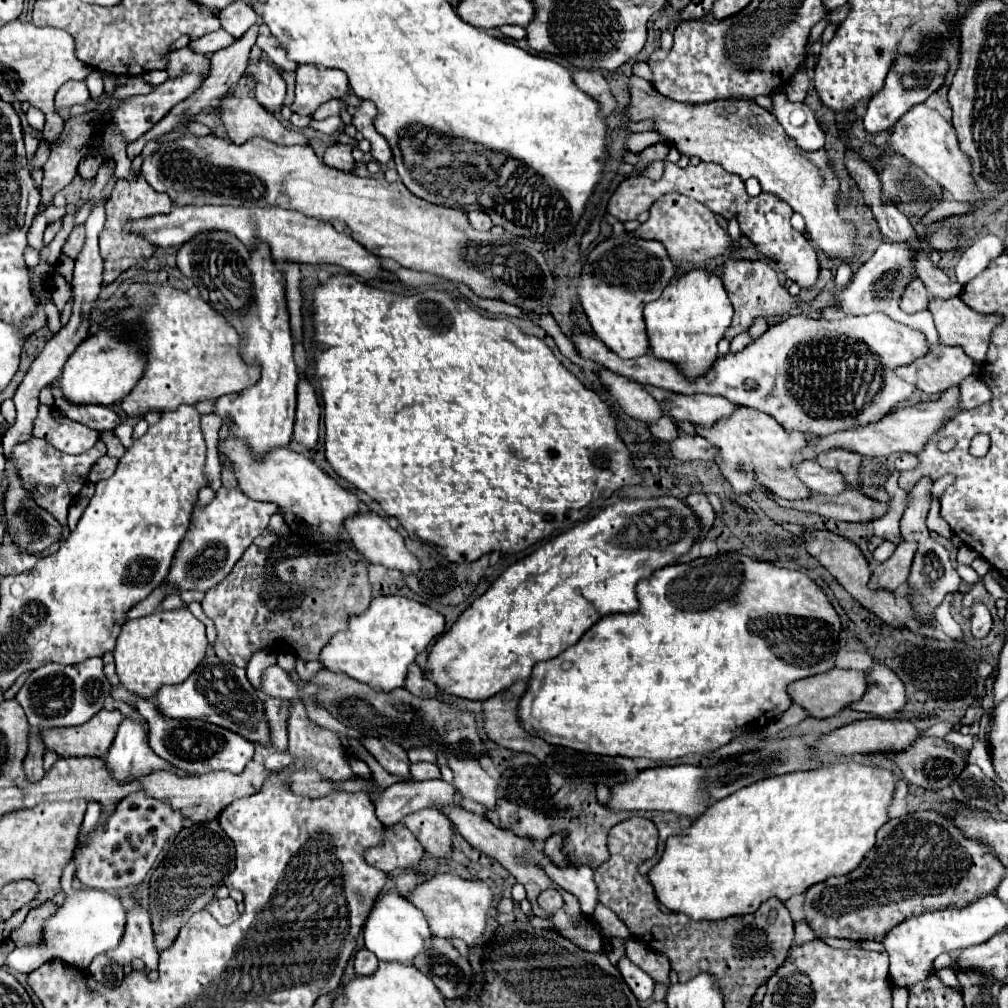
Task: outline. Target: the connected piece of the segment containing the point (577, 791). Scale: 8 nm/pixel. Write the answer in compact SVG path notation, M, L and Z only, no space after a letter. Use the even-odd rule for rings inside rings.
M520 752L520 754L512 756L508 768L502 772L502 778L498 780L496 794L498 794L496 806L492 810L486 810L486 818L492 824L496 824L502 830L510 830L520 838L530 838L534 842L544 842L548 836L552 836L560 830L568 830L568 838L564 842L564 854L568 856L570 864L576 864L576 866L588 864L592 870L610 858L606 838L608 838L608 830L614 824L620 824L620 822L624 822L628 818L634 818L634 816L648 818L656 824L656 828L660 832L658 852L648 864L640 866L640 872L644 876L654 866L654 862L660 858L666 838L676 834L676 832L682 832L690 826L690 818L680 816L680 814L668 814L668 812L612 812L596 800L594 784L584 782L584 780L574 782L574 780L566 778L564 774L556 772L554 768L544 766L540 760L536 760L536 756L532 756L528 752Z

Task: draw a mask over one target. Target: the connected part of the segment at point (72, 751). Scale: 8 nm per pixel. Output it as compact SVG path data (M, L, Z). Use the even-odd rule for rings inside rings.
M100 710L82 726L72 728L50 728L40 730L46 752L56 752L60 758L70 756L98 756L104 758L108 752L122 714L118 710Z

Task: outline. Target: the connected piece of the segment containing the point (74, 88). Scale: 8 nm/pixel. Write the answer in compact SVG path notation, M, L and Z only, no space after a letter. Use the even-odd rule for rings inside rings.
M70 80L68 84L64 84L58 94L56 94L56 110L62 110L62 108L72 108L74 104L84 104L90 100L90 92L86 88L86 82L76 82L76 80Z

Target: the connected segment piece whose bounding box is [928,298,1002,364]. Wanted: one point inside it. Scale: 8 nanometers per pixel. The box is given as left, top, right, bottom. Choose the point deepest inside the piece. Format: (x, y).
(958, 325)

